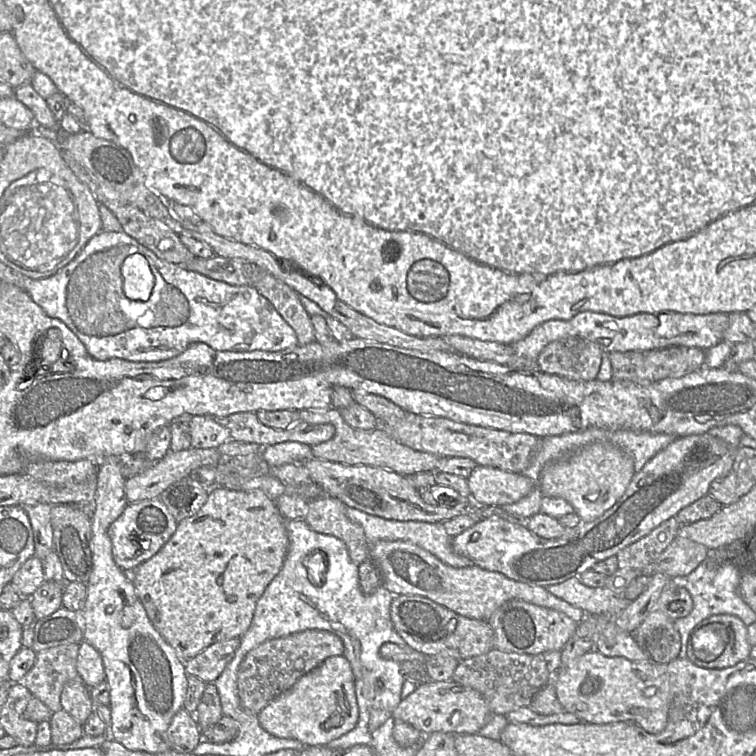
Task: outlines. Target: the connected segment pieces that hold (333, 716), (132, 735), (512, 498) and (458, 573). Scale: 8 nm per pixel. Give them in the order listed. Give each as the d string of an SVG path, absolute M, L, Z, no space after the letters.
M332 656L301 676L295 684L258 713L260 727L272 736L295 739L306 747L325 746L351 731L359 710L351 665L344 656Z
M108 456L94 461L97 463L97 488L92 505L92 571L86 583L86 601L79 613L83 640L98 650L102 657L105 680L110 688L109 737L129 750L151 754L163 753L171 750L166 733L173 716L183 707L187 688L184 661L154 628L136 595L133 582L125 577L124 570L118 567L113 559L108 529L128 504L125 494L126 478L122 474L122 460L116 456Z
M477 466L467 483L471 500L485 507L503 507L527 496L535 483L523 473L513 473L489 466Z
M377 541L370 546L370 558L380 570L382 585L394 596L422 596L467 618L487 621L496 609L512 599L562 612L578 624L587 615L582 609L553 595L546 587L531 586L476 565L449 566L409 541Z

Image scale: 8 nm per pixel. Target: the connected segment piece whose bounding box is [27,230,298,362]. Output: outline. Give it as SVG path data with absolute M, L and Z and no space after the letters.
M100 231L84 246L81 252L56 274L42 279L29 279L27 292L33 301L50 317L61 320L84 344L88 353L97 360L120 358L133 362L160 362L183 353L190 345L202 342L219 351L250 352L262 350L277 352L298 345L297 336L291 326L282 318L269 300L262 296L254 286L230 285L212 279L201 273L188 270L184 265L162 260L147 247L123 231Z

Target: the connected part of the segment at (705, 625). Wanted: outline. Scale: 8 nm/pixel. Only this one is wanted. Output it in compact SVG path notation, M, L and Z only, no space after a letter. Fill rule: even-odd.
M730 614L713 615L695 626L688 637L685 657L697 666L722 669L750 658L752 646L747 639L747 626Z

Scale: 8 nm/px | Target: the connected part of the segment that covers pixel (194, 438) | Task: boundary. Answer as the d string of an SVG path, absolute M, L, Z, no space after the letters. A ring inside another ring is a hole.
M192 416L189 428L191 448L217 448L231 440L230 431L210 416Z

